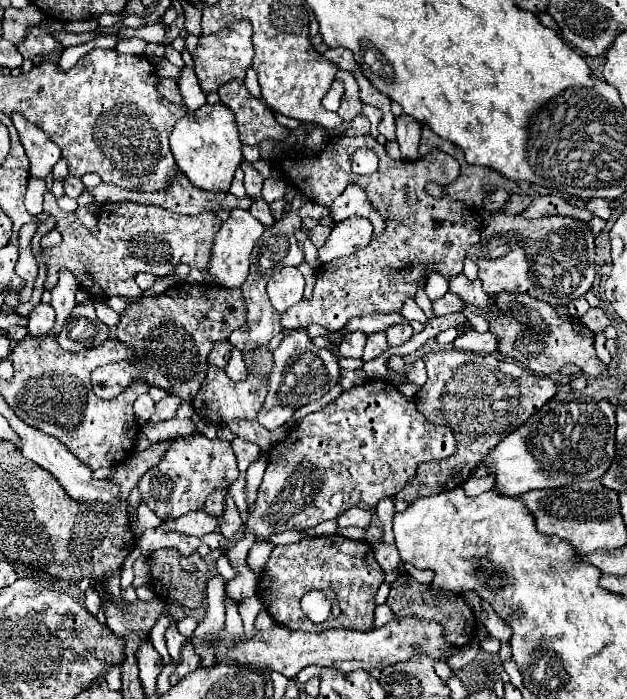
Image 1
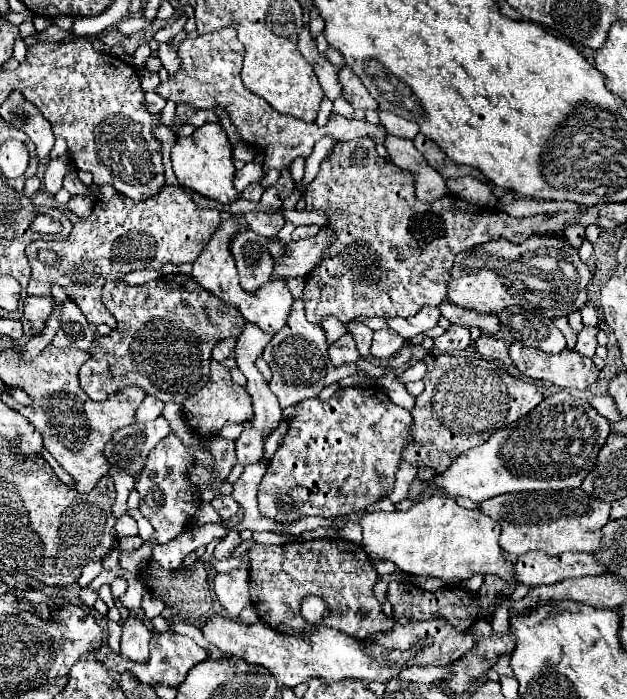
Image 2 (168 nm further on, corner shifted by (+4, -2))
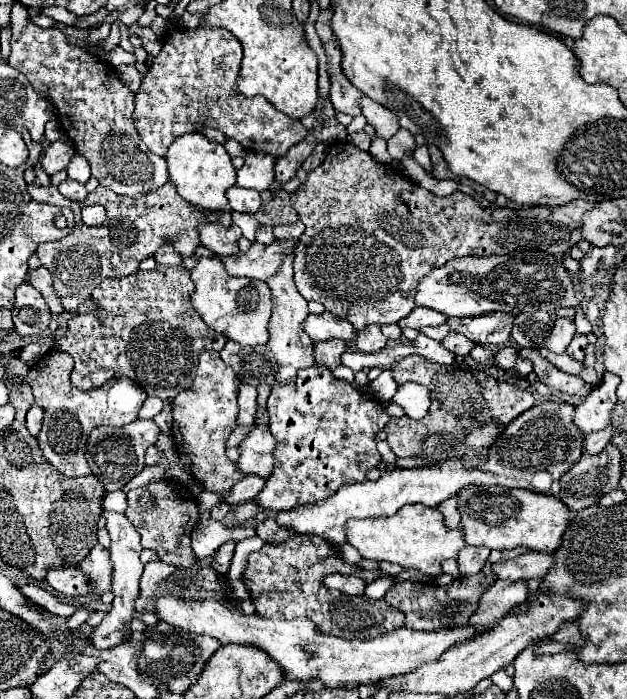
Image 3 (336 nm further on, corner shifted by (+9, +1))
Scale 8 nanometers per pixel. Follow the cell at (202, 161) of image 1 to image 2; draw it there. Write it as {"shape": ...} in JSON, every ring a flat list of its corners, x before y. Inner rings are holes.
{"shape":[[205,123,191,137,177,137,171,149,171,163,177,181,203,197,219,201,223,205,233,203,239,197,237,189,233,187,233,177,237,169,233,165,231,143,219,125]]}

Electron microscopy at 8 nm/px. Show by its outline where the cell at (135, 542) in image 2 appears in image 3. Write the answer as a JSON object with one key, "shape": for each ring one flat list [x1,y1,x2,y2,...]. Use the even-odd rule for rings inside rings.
{"shape":[[104,510,104,518,106,518,106,530,110,532,110,538,112,538,110,556,112,556,112,564,114,564,114,574,112,574,114,600,112,600,110,614,106,614,106,618,96,626,94,634,90,636,92,644,100,650,118,646,120,642,126,642,130,638,130,622,134,620,134,612,136,612,134,604,140,594,140,576,144,570,144,566,140,562,142,544,140,544,140,534,136,534,136,528,128,522,128,518,124,514,118,514,118,512]]}

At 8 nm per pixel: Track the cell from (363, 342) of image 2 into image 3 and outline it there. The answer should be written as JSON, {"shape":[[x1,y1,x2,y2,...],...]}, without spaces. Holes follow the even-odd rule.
{"shape":[[330,312,310,314,306,318,306,322,304,322,304,330,308,332,308,336,314,342,332,340,332,338,338,338,338,340,348,342,348,340,354,340,356,338,356,328,348,320,336,318]]}

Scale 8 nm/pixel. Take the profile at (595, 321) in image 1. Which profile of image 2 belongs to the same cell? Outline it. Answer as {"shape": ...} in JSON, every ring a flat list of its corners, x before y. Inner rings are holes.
{"shape":[[583,327,583,331,577,335,579,339,577,339,575,351,581,353,583,357,593,359,597,349,597,333,599,333,599,327]]}

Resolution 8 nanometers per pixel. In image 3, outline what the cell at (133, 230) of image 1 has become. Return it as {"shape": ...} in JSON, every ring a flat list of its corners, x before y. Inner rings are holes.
{"shape":[[166,182,162,188,148,192,142,198,118,196,112,190,98,186,88,194,84,204,102,204,108,214,106,222,98,228,86,226,80,216,82,204,76,204,76,228,62,240,46,242,36,248,42,266,52,274,56,294,60,294,62,304,70,314,76,314,78,306,90,298,102,278,124,278,138,272,138,264,154,256,162,244,172,244,182,258,192,256,196,246,200,246,198,226,208,222,204,210,184,202,172,182]]}

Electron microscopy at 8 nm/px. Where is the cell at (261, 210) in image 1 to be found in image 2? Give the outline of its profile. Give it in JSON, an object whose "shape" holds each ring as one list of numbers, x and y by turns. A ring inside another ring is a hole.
{"shape":[[247,213,245,215,249,229,263,235,263,237,275,237,279,229,285,225,281,213]]}

